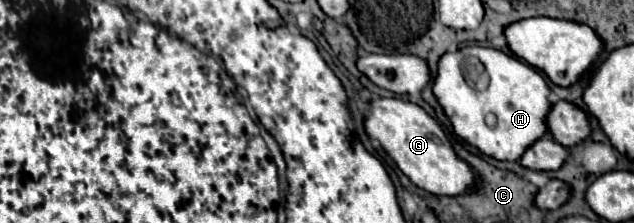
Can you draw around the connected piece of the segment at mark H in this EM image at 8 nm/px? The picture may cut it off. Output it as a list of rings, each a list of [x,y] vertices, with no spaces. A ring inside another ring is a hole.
[[[465,47],[455,53],[445,53],[439,61],[433,93],[443,105],[445,115],[451,119],[455,133],[485,155],[491,155],[499,161],[519,161],[535,141],[549,133],[549,127],[545,125],[545,117],[553,107],[549,101],[549,85],[535,67],[503,51],[487,47]],[[473,63],[483,67],[485,75],[489,77],[483,89],[469,77]],[[487,113],[497,115],[495,129],[485,125]]]

